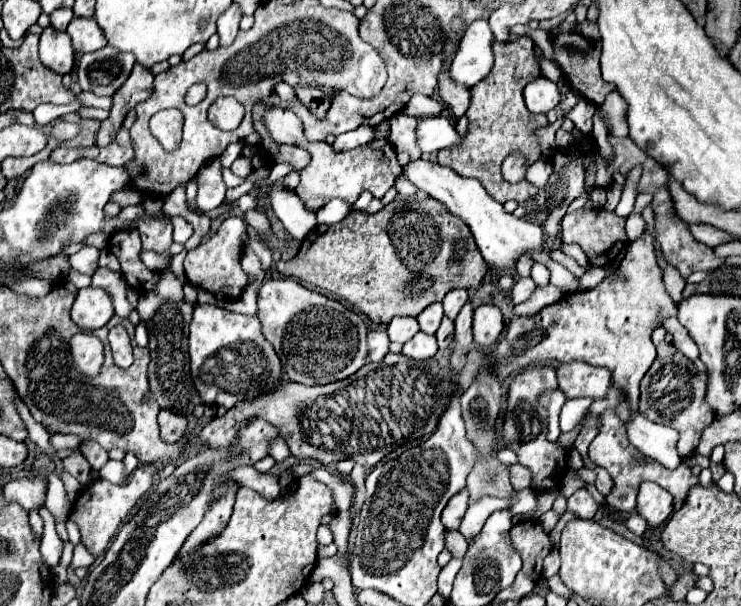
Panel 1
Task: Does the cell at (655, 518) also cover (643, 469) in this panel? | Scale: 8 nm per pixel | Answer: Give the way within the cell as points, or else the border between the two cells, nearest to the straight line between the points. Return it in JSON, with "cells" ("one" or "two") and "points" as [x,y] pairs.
{"cells":"two","points":[[636,511],[636,497],[640,485],[646,481],[659,484],[672,494],[674,499]]}

